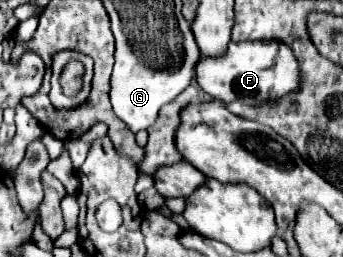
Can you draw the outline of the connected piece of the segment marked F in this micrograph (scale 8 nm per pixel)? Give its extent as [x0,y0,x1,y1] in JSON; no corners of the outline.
[195,40,301,106]

